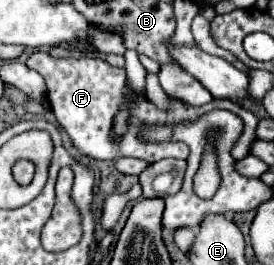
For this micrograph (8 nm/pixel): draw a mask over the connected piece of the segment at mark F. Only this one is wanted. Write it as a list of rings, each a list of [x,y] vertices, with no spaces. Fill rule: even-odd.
[[[36,51],[28,57],[26,65],[38,71],[42,77],[46,77],[50,109],[54,111],[58,123],[70,135],[72,145],[76,149],[80,149],[84,155],[90,155],[94,159],[136,157],[136,159],[144,159],[146,163],[154,163],[154,161],[160,161],[160,159],[166,159],[166,157],[186,159],[188,157],[188,147],[184,143],[152,145],[152,143],[142,143],[142,141],[134,139],[134,135],[138,131],[138,125],[142,121],[146,121],[146,123],[188,121],[188,119],[196,119],[202,113],[212,111],[212,109],[228,109],[228,111],[234,111],[236,115],[240,115],[244,119],[244,133],[242,133],[240,141],[234,145],[234,151],[232,151],[234,159],[244,159],[250,153],[250,145],[256,141],[254,129],[258,127],[258,117],[252,111],[242,109],[240,105],[236,105],[234,101],[228,101],[228,99],[214,99],[214,101],[210,101],[208,105],[202,105],[202,107],[190,107],[188,103],[182,103],[180,99],[170,99],[168,109],[158,109],[148,97],[134,95],[134,91],[130,91],[130,87],[126,87],[126,71],[124,69],[112,67],[104,59],[92,59],[92,57],[54,59],[46,51]],[[124,107],[130,109],[128,131],[120,139],[112,139],[114,115],[118,111],[122,111]]]

